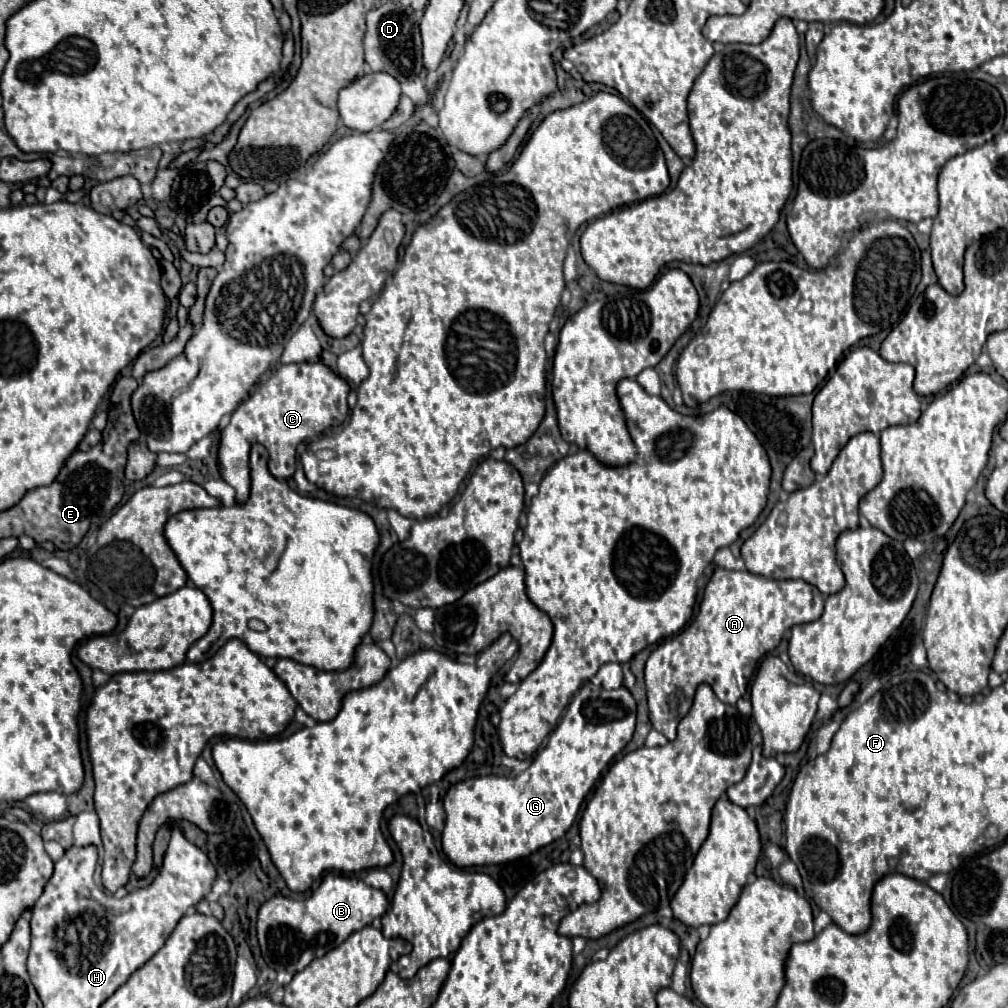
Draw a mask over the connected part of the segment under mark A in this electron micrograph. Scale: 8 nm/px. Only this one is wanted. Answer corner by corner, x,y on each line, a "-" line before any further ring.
718,567
706,585
704,599
696,619
678,635
662,641
646,661
646,695
650,721
656,731
664,733
668,741
676,739
676,727
680,719
690,711
694,691
698,685
708,683
716,697
726,705
736,705
736,701
746,693
748,683
758,667
758,661
778,647
784,633
798,623
810,623
820,619
824,609
822,593
806,581
774,581
750,571
728,571

